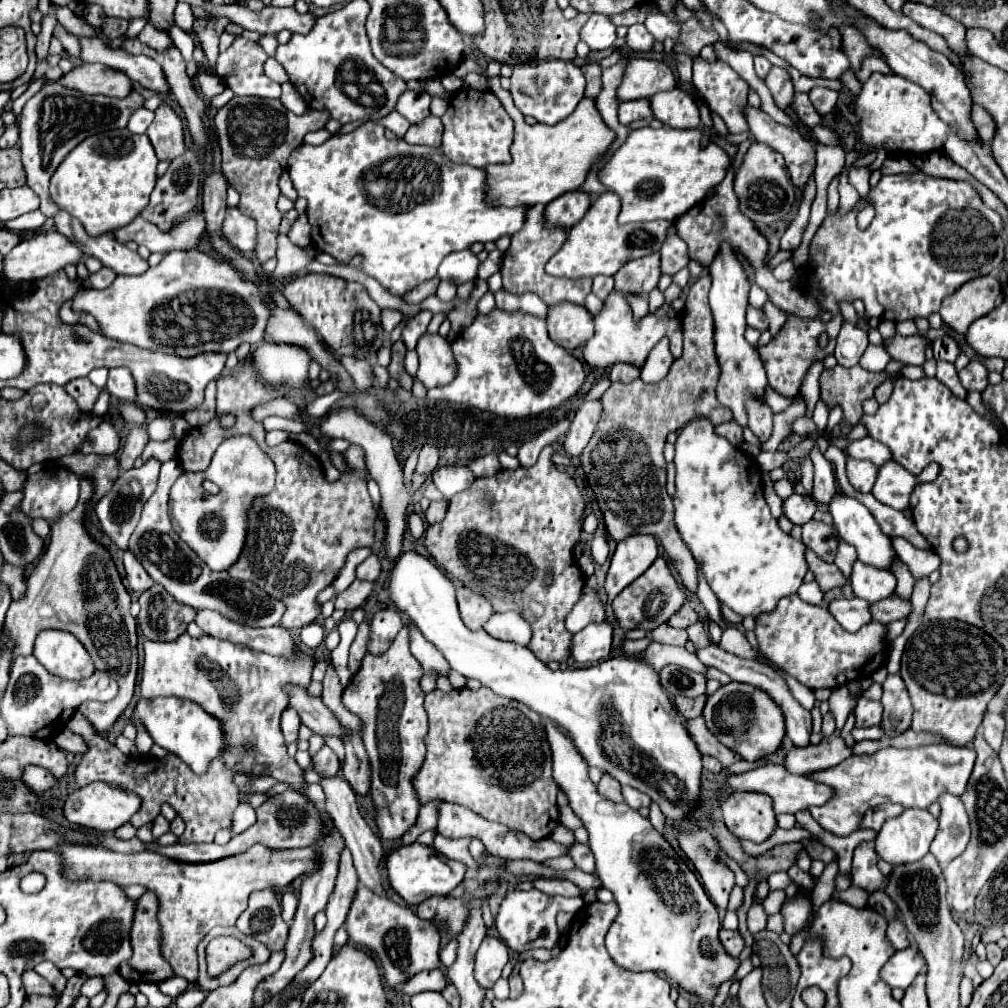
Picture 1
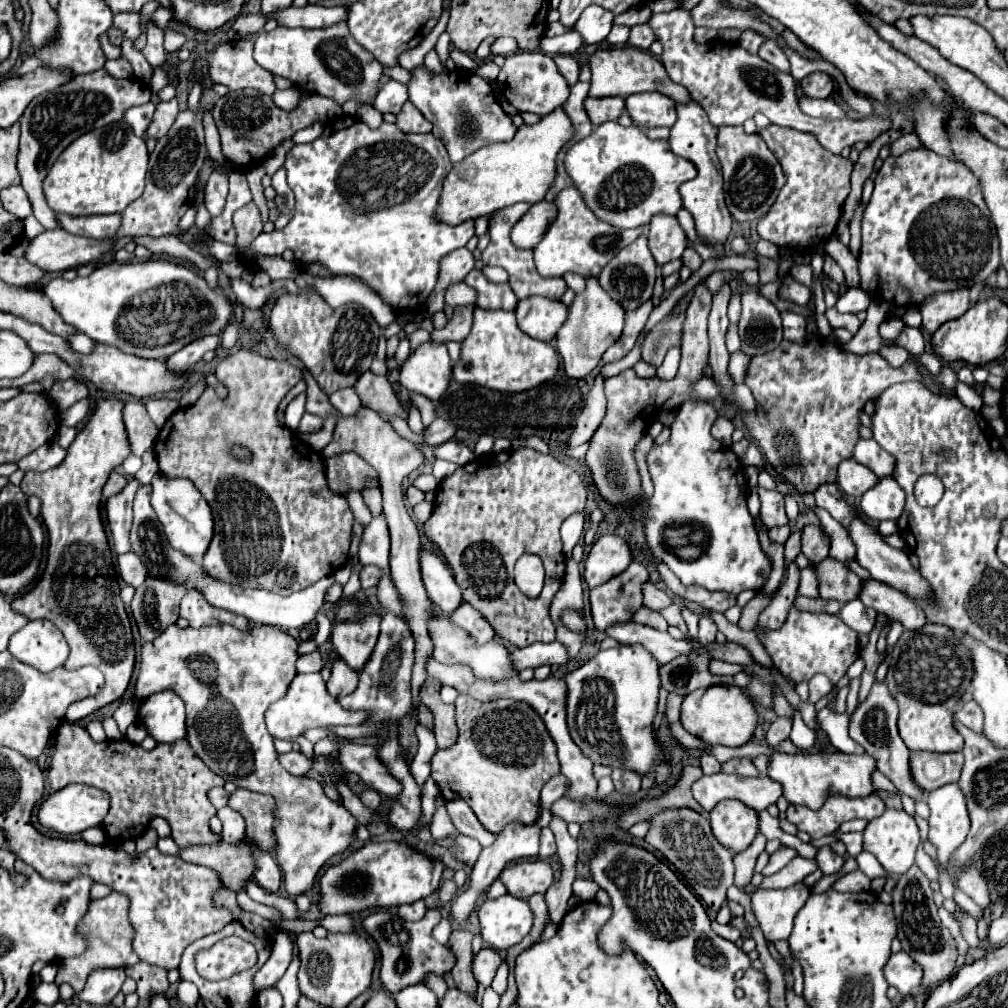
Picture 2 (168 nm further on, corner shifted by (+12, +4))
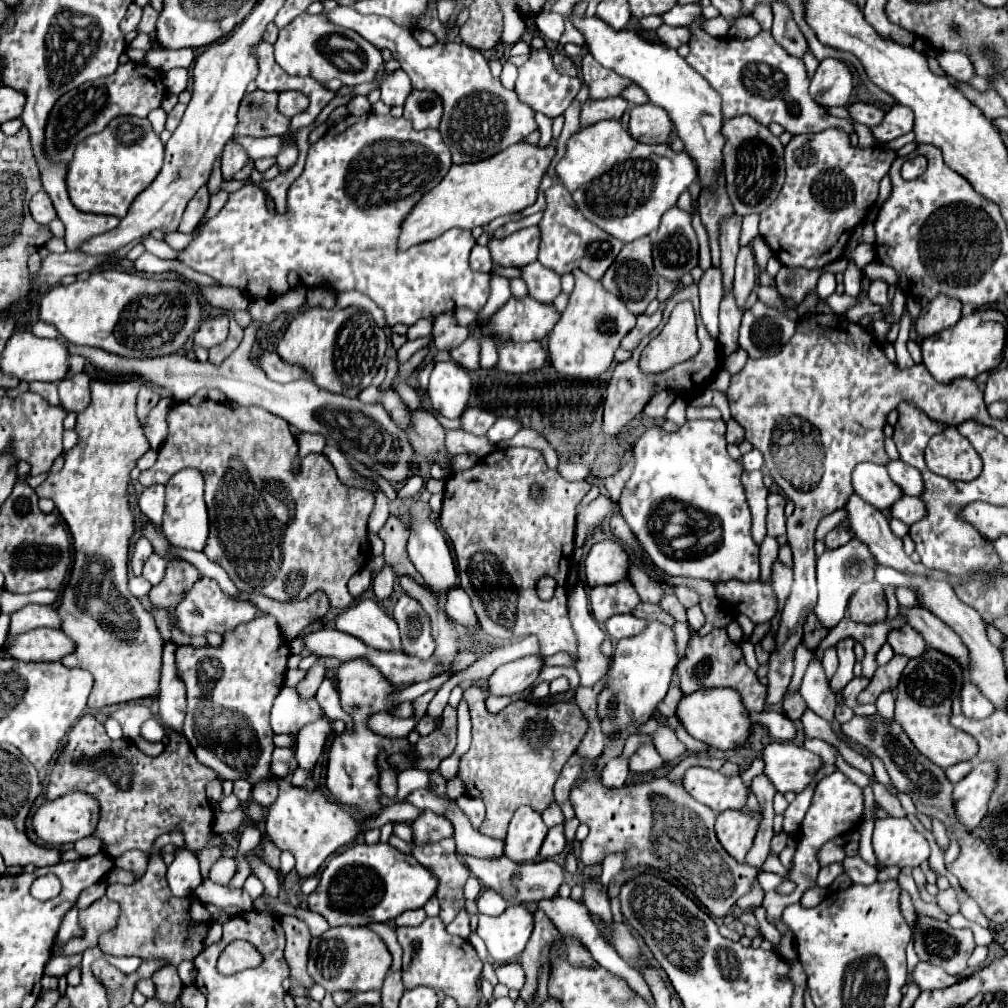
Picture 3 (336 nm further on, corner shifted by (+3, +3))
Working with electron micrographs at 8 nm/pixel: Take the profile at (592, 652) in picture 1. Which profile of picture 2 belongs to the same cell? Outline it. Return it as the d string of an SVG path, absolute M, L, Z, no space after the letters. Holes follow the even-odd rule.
M558 641L536 643L536 645L528 645L524 649L512 651L512 665L516 665L518 673L528 667L536 669L540 665L564 665L566 659L568 659L566 649Z

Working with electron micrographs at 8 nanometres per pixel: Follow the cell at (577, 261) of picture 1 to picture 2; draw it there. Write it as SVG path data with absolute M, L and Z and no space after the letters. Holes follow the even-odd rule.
M572 187L562 189L556 195L554 205L558 209L556 219L544 233L542 241L534 247L534 263L538 267L538 273L544 277L562 277L566 271L574 271L580 275L598 275L602 271L602 267L622 247L630 245L642 233L640 227L624 231L624 229L616 229L616 227L600 221L586 207L586 203L582 201L582 195Z

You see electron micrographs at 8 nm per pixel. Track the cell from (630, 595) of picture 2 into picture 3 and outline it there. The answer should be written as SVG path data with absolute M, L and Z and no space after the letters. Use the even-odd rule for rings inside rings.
M629 578L613 584L603 584L591 590L591 612L599 624L605 624L615 614L629 614L641 602Z

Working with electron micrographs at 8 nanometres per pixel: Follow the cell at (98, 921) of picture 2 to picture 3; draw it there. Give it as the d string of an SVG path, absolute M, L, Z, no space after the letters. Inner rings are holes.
M107 896L99 898L89 908L79 910L77 936L69 938L69 942L63 948L55 946L55 954L71 956L71 954L83 954L87 948L95 948L99 936L117 926L119 914L121 914L121 906L117 906L117 902L111 902Z

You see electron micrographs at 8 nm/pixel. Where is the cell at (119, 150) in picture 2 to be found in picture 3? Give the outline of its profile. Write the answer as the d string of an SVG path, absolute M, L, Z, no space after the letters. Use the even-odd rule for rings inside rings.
M119 116L109 126L77 144L67 168L67 192L81 212L123 218L129 206L159 174L163 166L163 142L153 134L147 118Z

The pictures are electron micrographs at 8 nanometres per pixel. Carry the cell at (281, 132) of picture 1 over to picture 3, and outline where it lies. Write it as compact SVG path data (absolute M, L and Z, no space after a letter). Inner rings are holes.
M249 92L239 104L237 134L241 136L285 136L291 120L277 110L277 92Z

